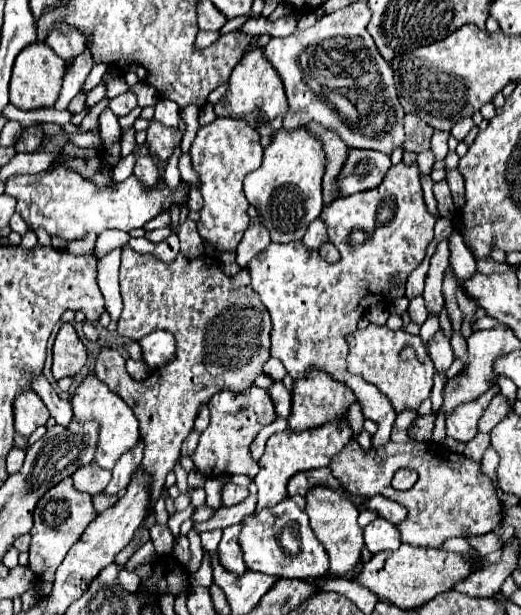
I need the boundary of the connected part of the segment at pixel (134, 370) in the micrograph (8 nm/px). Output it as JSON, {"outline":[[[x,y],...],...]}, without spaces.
{"outline":[[[128,358],[125,363],[128,374],[137,381],[146,379],[151,373],[151,369],[142,361],[134,361]]]}

